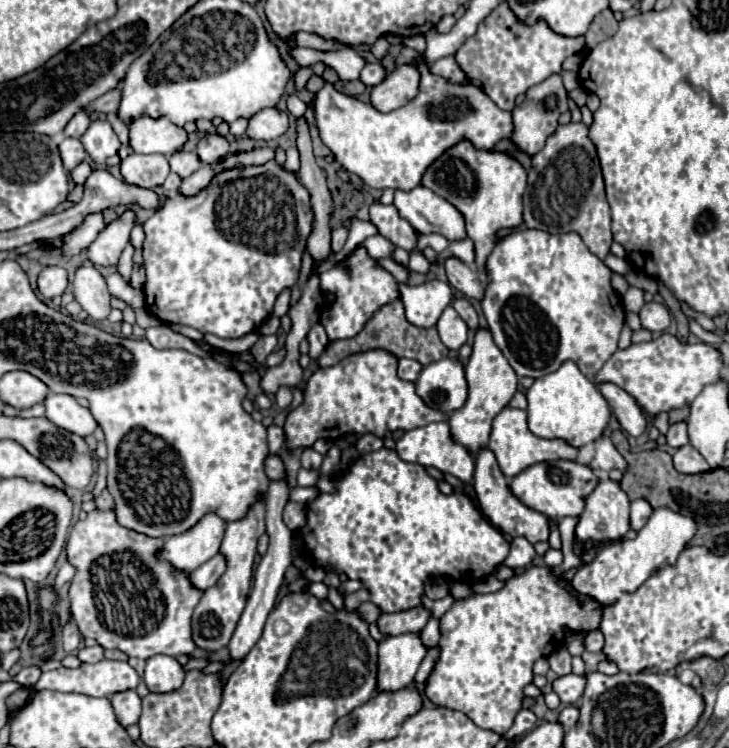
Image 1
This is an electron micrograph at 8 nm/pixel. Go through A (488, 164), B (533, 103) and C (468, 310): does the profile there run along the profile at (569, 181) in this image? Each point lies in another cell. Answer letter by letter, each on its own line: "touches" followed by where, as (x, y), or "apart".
A: touches (522, 197)
B: touches (545, 141)
C: apart

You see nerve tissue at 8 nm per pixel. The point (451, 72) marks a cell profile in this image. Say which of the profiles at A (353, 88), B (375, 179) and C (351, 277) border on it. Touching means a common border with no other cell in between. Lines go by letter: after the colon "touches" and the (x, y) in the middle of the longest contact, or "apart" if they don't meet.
A: apart
B: touches (445, 78)
C: apart

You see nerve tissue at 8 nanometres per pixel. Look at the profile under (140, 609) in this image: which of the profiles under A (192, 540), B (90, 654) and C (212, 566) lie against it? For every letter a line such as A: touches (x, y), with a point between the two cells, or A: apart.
A: touches (170, 562)
B: touches (101, 646)
C: touches (194, 584)

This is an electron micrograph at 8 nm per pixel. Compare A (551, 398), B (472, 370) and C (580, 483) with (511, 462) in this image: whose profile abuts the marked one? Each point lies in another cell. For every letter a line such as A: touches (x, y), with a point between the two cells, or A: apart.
A: touches (543, 436)
B: touches (492, 423)
C: touches (541, 462)

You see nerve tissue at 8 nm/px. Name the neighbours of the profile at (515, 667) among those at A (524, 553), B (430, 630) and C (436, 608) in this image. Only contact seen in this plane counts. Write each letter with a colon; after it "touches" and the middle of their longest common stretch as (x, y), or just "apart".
A: touches (526, 567)
B: touches (440, 630)
C: touches (448, 609)

